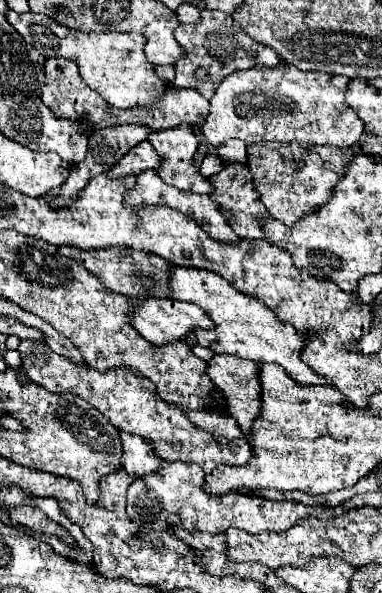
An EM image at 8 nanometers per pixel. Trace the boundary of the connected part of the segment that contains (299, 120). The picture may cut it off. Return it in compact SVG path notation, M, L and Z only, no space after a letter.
M280 63L276 67L256 65L224 77L210 99L204 137L212 147L236 137L246 145L260 141L300 141L300 145L352 147L362 139L362 121L346 105L344 91L348 85L344 75L328 75L318 71L300 71L294 65Z

